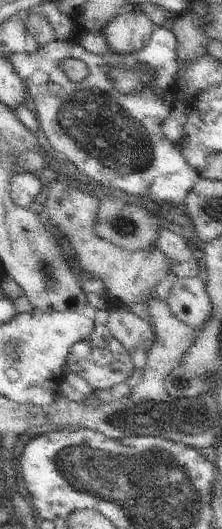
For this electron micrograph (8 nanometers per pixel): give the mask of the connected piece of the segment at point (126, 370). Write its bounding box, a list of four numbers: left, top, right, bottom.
[68,323,136,390]

